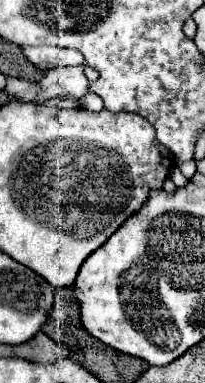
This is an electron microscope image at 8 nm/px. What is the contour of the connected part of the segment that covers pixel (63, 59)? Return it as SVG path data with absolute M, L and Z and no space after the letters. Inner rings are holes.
M44 45L44 47L24 47L22 51L28 57L28 61L42 71L84 63L84 57L80 51L66 49L66 47L46 47Z

